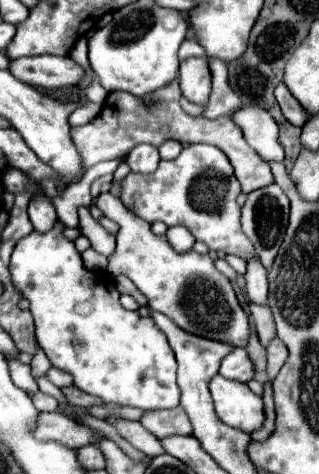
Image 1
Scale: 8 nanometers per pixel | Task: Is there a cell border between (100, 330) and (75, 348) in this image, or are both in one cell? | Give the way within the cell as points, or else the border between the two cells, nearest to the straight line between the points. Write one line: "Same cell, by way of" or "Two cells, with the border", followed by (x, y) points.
Same cell, by way of (92, 346)

